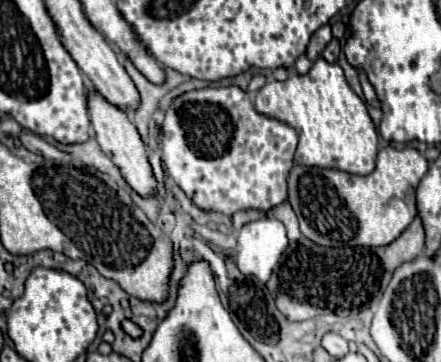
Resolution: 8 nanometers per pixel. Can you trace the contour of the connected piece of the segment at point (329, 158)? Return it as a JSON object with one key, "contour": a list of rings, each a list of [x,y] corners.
{"contour":[[[318,57],[306,75],[290,75],[286,81],[266,83],[258,91],[254,105],[256,105],[258,113],[290,125],[298,133],[300,145],[298,145],[296,157],[294,157],[294,161],[298,165],[328,167],[328,169],[338,169],[338,171],[352,173],[352,175],[370,175],[374,171],[376,151],[378,151],[378,133],[368,115],[364,101],[348,87],[342,67],[338,63],[328,63],[326,59]]]}

